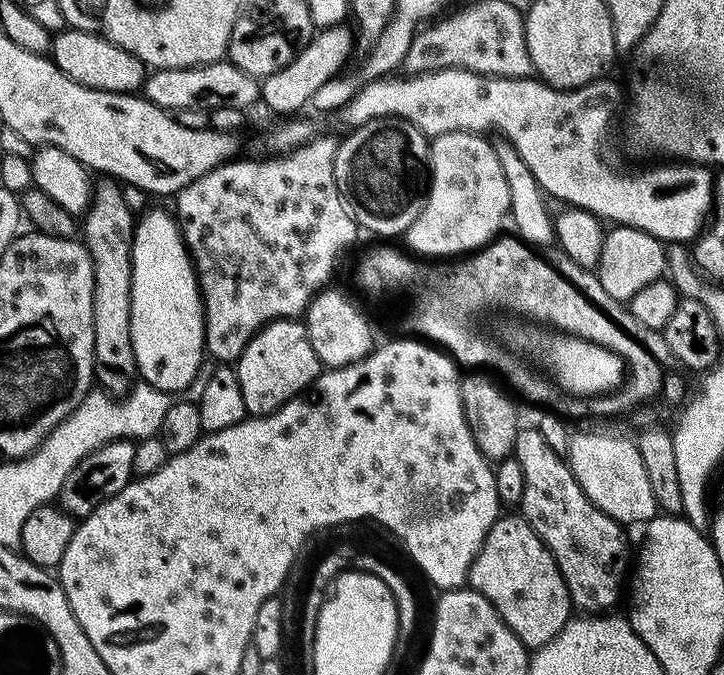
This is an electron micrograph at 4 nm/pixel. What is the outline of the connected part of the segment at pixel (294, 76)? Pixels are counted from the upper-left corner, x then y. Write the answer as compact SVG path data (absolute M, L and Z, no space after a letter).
M347 23L335 24L329 28L321 28L313 35L313 38L307 46L305 46L298 55L296 55L291 62L289 62L282 70L274 70L274 74L263 77L260 80L260 100L272 112L277 112L277 117L288 118L293 114L300 114L302 110L305 111L309 107L311 98L314 93L336 76L341 75L344 63L348 60L348 55L354 49L354 32Z

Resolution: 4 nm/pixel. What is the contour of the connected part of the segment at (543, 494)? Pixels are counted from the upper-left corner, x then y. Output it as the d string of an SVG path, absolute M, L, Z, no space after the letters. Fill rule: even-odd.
M521 427L516 435L514 459L526 477L526 494L522 494L519 511L552 551L568 587L573 609L580 614L604 614L615 609L612 607L620 600L620 587L623 584L625 587L630 572L628 536L624 533L627 531L586 498L567 459L550 450L546 438L538 434L536 427Z

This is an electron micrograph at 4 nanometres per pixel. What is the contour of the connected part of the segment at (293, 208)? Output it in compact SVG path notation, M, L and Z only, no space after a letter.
M313 135L309 144L298 146L292 152L285 152L282 156L269 156L267 158L252 158L256 160L240 160L233 158L220 164L214 170L202 174L202 178L194 178L182 191L175 193L176 208L174 215L180 225L180 237L188 247L188 256L192 260L192 268L196 271L196 281L200 287L200 299L204 301L204 346L209 357L216 362L235 362L240 359L242 350L257 332L271 320L287 320L289 318L303 317L308 310L308 304L329 283L332 271L340 264L340 255L351 244L357 243L356 219L345 204L342 194L338 190L338 182L334 178L334 158L336 157L337 137Z

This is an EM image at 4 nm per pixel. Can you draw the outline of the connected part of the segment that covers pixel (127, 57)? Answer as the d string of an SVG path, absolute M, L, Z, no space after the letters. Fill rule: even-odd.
M65 27L63 32L53 35L50 58L74 82L78 82L87 88L102 90L103 92L127 92L135 93L144 83L146 75L146 65L134 54L122 50L116 44L111 44L109 40L94 32L84 32L81 28Z

